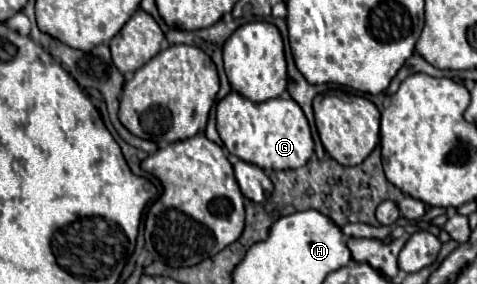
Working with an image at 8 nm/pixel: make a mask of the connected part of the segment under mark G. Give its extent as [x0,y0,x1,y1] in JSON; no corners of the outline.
[216,92,314,170]

